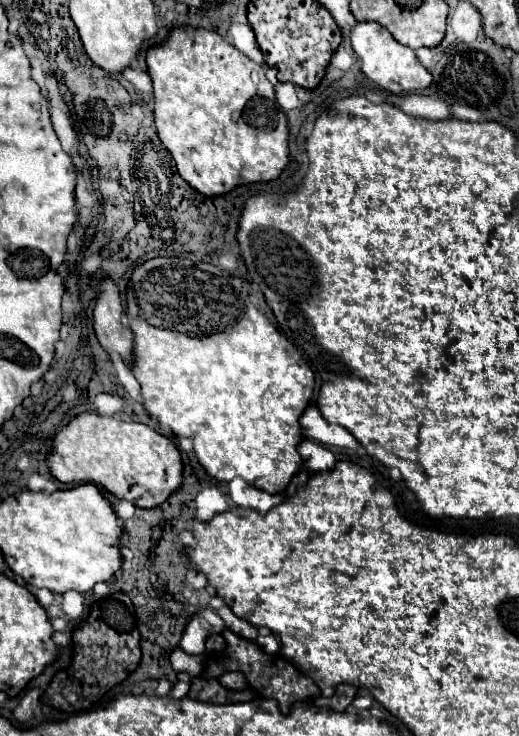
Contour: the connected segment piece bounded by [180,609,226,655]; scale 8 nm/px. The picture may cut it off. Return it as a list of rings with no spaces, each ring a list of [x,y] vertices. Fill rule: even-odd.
[[[200,609],[190,617],[180,639],[180,649],[190,655],[202,655],[206,637],[212,633],[222,633],[224,627],[224,621],[212,609]]]

